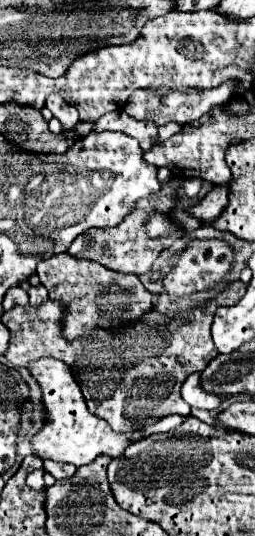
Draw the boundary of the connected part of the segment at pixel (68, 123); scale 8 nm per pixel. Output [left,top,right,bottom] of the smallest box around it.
[45,99,79,141]

